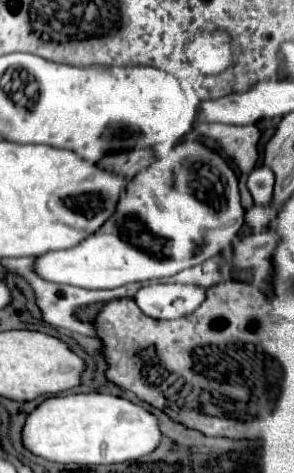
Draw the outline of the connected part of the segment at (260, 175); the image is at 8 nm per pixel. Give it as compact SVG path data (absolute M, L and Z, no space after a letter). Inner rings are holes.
M258 166L256 170L252 170L252 174L248 176L248 190L254 198L256 204L268 204L272 200L275 176L270 168L266 166Z

